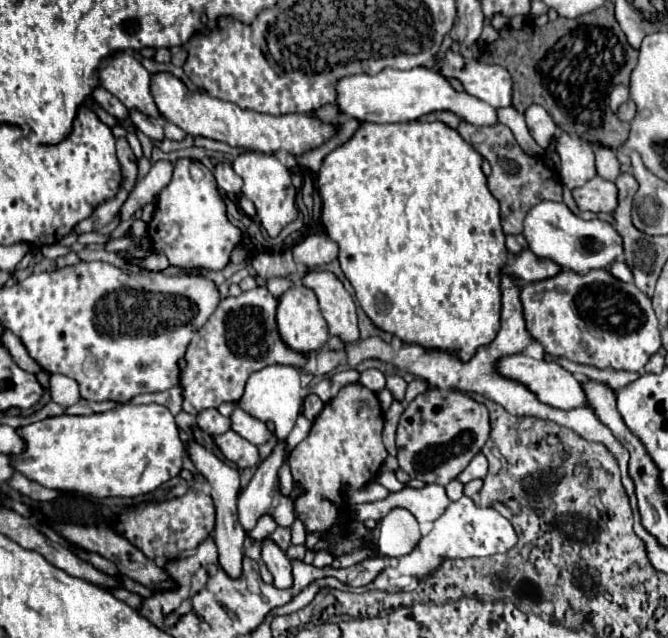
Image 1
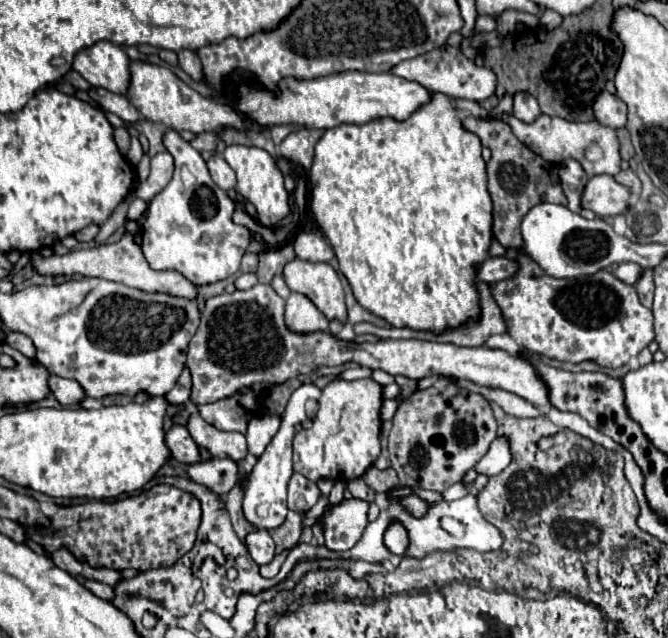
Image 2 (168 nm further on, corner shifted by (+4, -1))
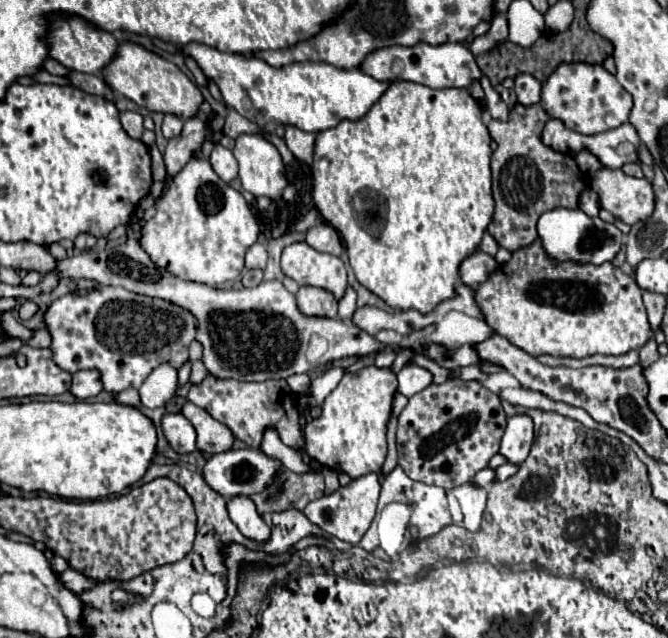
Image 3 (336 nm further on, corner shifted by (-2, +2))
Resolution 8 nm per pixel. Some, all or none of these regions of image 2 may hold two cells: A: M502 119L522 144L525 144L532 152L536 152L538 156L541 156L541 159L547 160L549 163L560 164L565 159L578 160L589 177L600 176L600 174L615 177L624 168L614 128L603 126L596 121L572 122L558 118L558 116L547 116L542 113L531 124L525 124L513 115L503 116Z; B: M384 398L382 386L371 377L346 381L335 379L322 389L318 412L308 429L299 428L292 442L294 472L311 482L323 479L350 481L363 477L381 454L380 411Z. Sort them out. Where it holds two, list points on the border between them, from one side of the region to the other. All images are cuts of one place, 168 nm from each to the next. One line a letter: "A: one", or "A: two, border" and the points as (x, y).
A: one
B: one

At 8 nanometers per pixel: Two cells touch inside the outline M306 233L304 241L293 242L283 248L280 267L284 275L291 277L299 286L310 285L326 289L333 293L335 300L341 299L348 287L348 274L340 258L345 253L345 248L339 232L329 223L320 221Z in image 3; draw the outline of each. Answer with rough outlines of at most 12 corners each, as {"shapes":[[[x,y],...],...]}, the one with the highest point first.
{"shapes":[[[320,221],[304,241],[316,251],[341,256],[344,242],[332,225]],[[306,241],[284,247],[280,267],[299,286],[341,299],[348,287],[340,256]]]}

